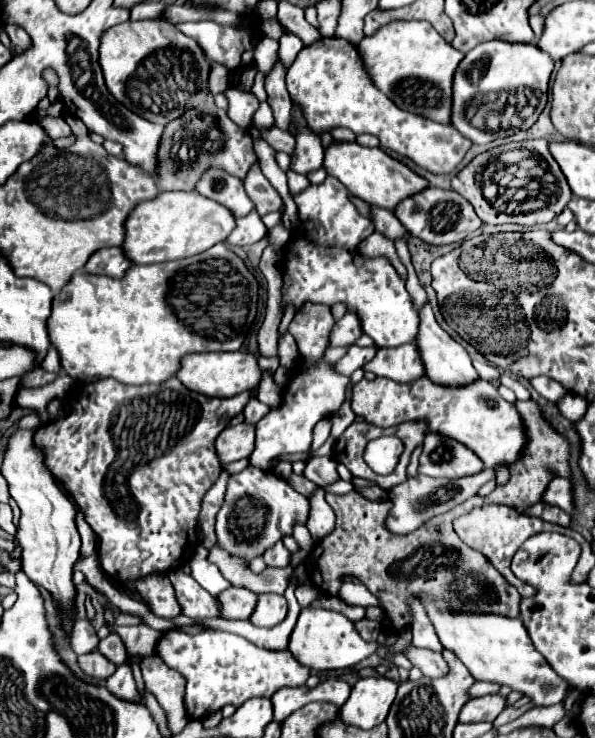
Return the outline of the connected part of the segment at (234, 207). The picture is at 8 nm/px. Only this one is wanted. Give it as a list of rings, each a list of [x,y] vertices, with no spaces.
[[[209,169],[197,183],[197,193],[231,209],[235,217],[245,217],[253,209],[253,203],[245,195],[241,179],[227,175],[221,169]]]

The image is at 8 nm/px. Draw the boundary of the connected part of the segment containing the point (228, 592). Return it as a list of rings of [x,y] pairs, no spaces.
[[[229,587],[217,597],[217,601],[219,609],[223,609],[223,619],[249,619],[255,609],[257,595],[243,587]]]

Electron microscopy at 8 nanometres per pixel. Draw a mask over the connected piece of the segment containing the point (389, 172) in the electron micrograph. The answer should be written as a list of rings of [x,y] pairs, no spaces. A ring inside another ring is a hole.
[[[333,141],[325,149],[323,167],[325,167],[327,175],[339,179],[353,197],[359,197],[359,199],[367,201],[369,205],[391,209],[391,211],[395,209],[395,205],[399,201],[403,201],[405,197],[409,197],[417,191],[423,191],[427,187],[427,181],[423,177],[415,175],[409,167],[405,167],[403,163],[389,157],[383,149],[379,149],[379,147],[369,149],[359,143]]]

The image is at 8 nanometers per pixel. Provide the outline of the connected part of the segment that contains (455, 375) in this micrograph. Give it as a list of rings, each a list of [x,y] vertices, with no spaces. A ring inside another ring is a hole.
[[[429,301],[419,309],[419,319],[421,319],[419,337],[415,337],[415,345],[419,345],[419,355],[423,357],[425,375],[439,385],[467,385],[467,383],[475,381],[479,375],[477,375],[475,367],[471,365],[469,353],[439,327]]]

